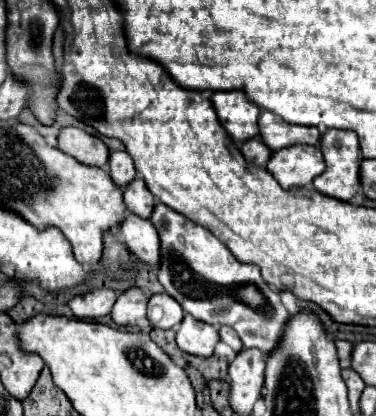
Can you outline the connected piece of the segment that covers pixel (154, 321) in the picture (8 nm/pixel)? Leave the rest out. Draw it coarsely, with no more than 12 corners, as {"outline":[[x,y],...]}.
{"outline":[[164,294],[148,300],[148,320],[154,328],[182,322],[184,310]]}

